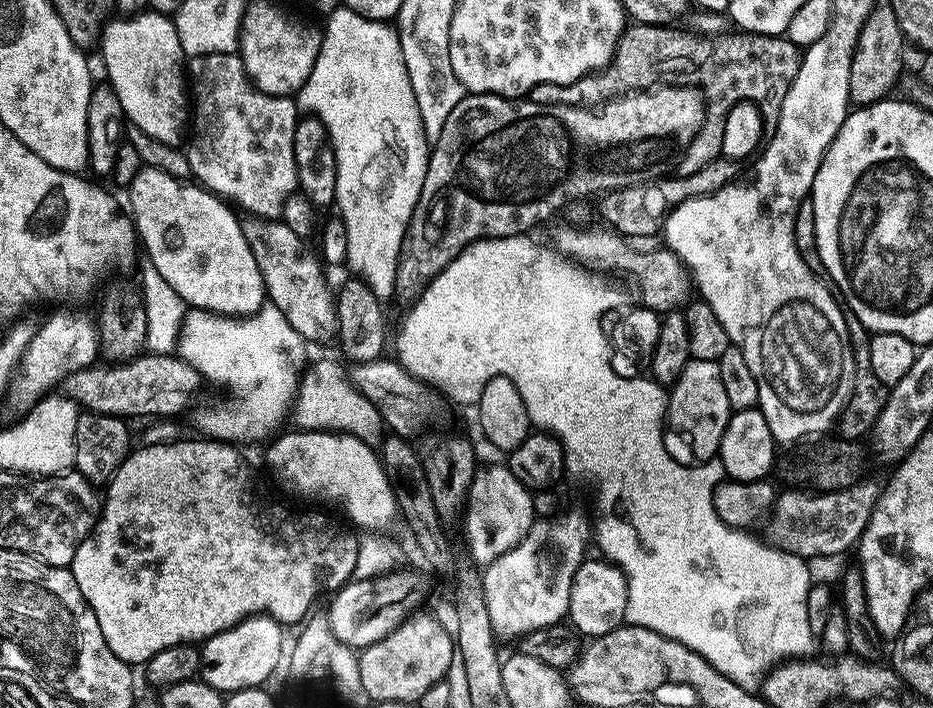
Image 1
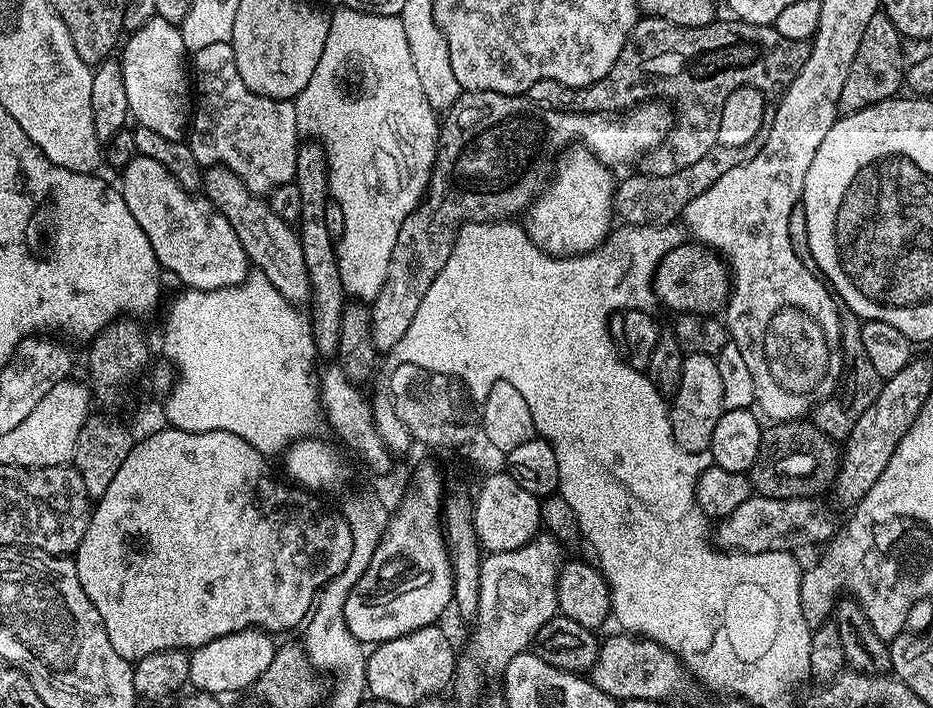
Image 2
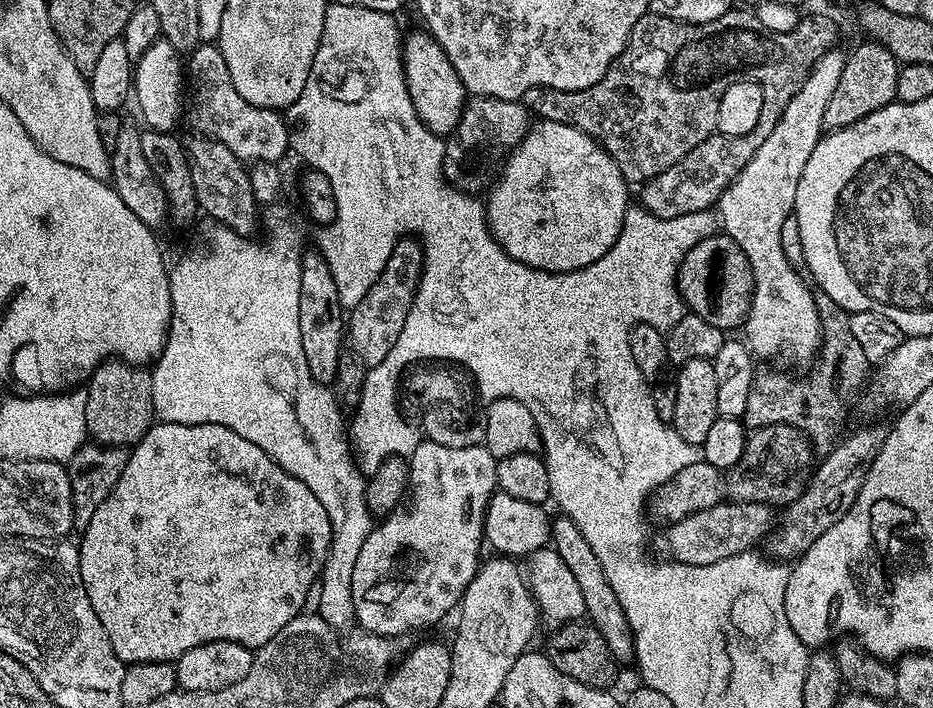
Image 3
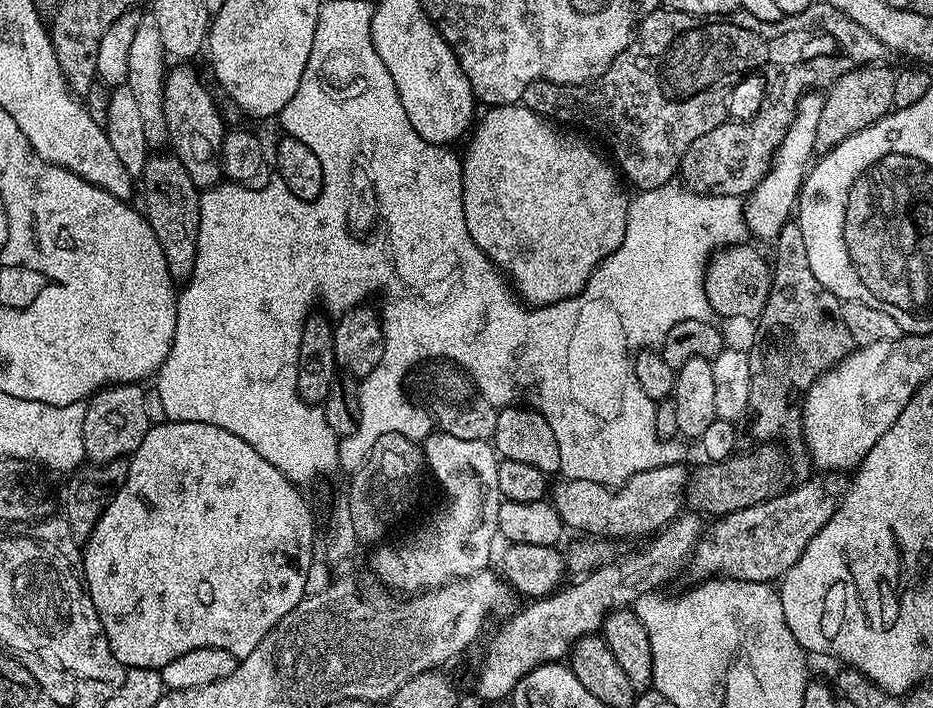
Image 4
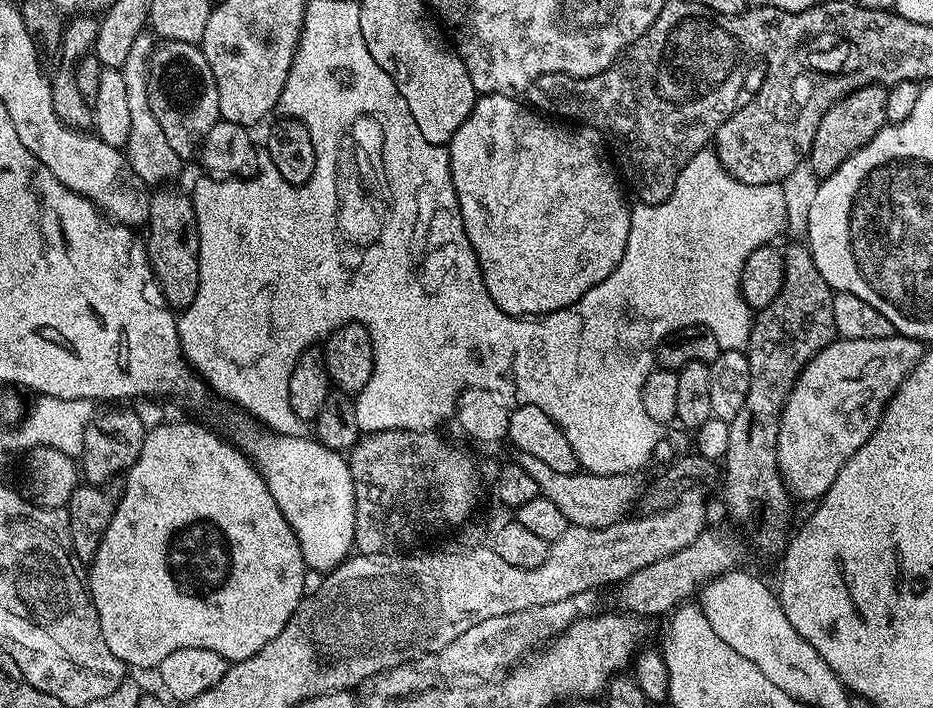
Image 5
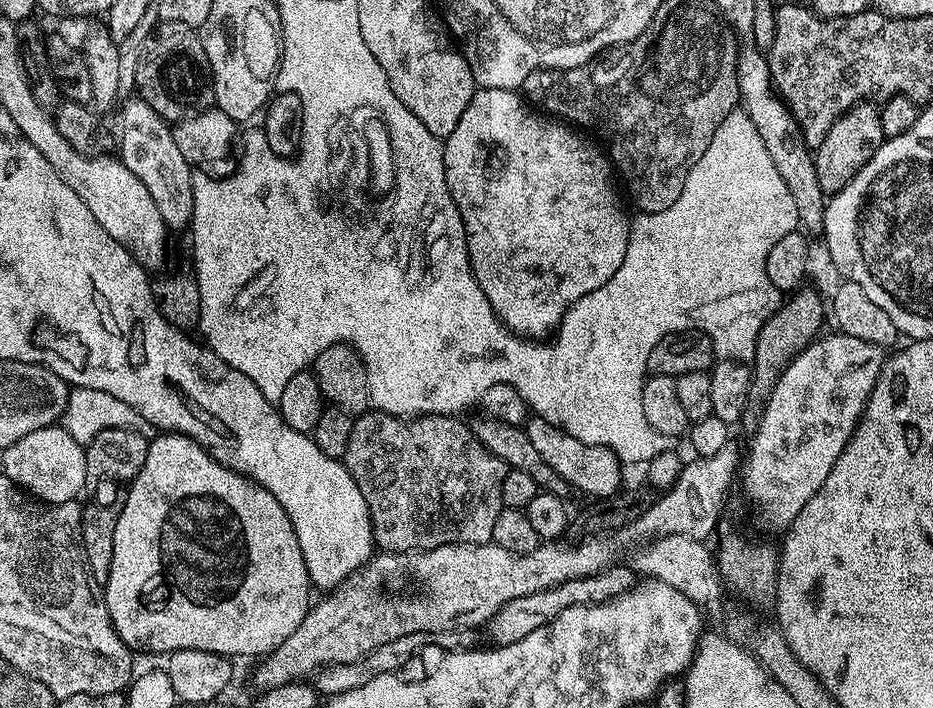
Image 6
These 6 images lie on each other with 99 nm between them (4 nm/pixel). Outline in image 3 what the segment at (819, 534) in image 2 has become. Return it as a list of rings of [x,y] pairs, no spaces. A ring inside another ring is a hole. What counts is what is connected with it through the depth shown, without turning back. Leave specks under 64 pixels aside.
[[[721,502],[710,506],[710,510],[698,510],[698,514],[684,516],[681,520],[673,520],[664,532],[665,557],[678,564],[694,566],[710,566],[714,562],[722,562],[726,558],[734,558],[738,554],[757,547],[760,539],[767,537],[774,528],[774,512],[767,504],[758,502]]]

